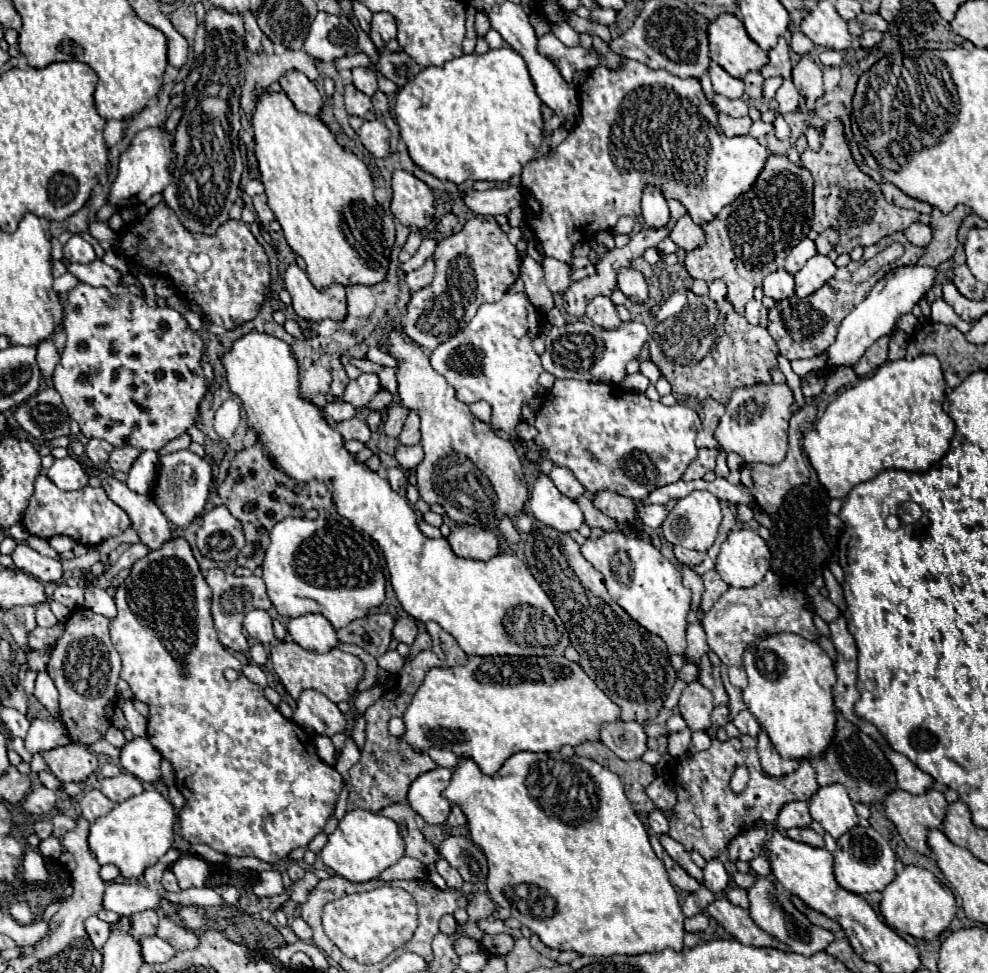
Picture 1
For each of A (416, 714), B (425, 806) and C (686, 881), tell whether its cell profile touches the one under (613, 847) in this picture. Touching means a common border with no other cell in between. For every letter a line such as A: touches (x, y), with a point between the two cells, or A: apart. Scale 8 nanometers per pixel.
A: touches (505, 760)
B: touches (445, 788)
C: touches (667, 873)

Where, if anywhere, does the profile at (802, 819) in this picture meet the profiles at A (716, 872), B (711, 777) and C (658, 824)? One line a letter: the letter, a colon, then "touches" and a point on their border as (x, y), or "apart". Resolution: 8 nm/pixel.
A: apart
B: touches (783, 806)
C: apart

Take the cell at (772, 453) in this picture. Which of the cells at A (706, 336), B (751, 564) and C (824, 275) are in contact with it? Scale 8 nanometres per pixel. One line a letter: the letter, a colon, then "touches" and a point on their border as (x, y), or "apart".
A: touches (746, 385)
B: apart
C: apart

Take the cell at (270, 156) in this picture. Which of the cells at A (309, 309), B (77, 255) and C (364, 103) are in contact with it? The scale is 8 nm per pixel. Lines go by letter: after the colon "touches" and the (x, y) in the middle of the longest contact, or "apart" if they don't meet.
A: touches (324, 287)
B: apart
C: apart

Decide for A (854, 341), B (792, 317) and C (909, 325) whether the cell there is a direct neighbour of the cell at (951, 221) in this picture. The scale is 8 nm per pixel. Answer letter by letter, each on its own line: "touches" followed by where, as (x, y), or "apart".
A: touches (926, 265)
B: touches (921, 256)
C: apart

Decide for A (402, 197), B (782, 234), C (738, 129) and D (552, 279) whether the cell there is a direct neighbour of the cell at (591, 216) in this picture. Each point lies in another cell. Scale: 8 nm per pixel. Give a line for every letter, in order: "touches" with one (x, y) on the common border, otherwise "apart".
A: apart
B: touches (741, 194)
C: touches (721, 130)
D: touches (558, 259)

